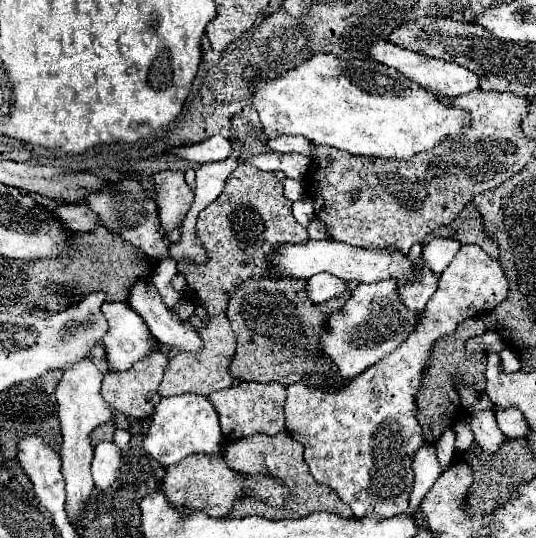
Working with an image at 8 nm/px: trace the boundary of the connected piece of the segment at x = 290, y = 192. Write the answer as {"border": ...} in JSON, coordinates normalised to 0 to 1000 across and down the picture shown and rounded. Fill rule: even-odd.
{"border":[[[530,331],[526,342],[530,342],[530,364],[534,364],[541,375],[552,375],[552,372],[567,361],[567,338],[563,338],[563,335]]]}

